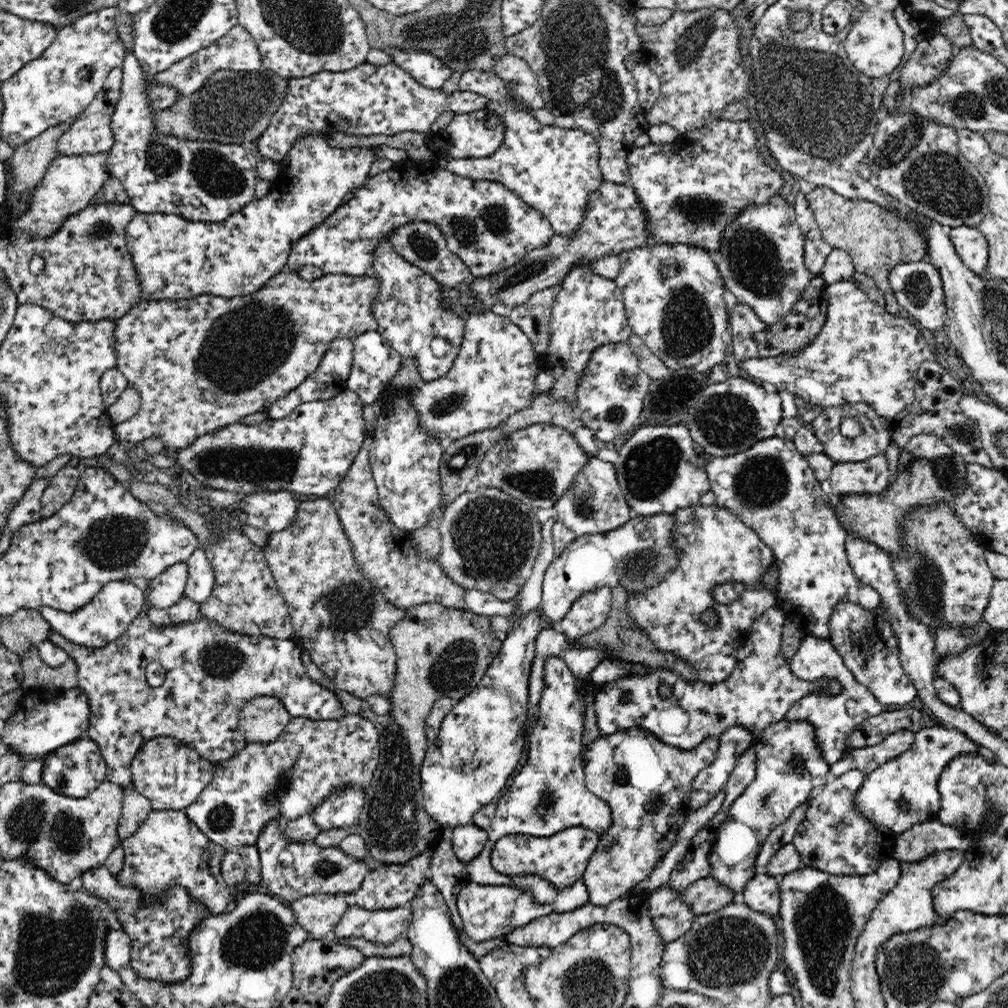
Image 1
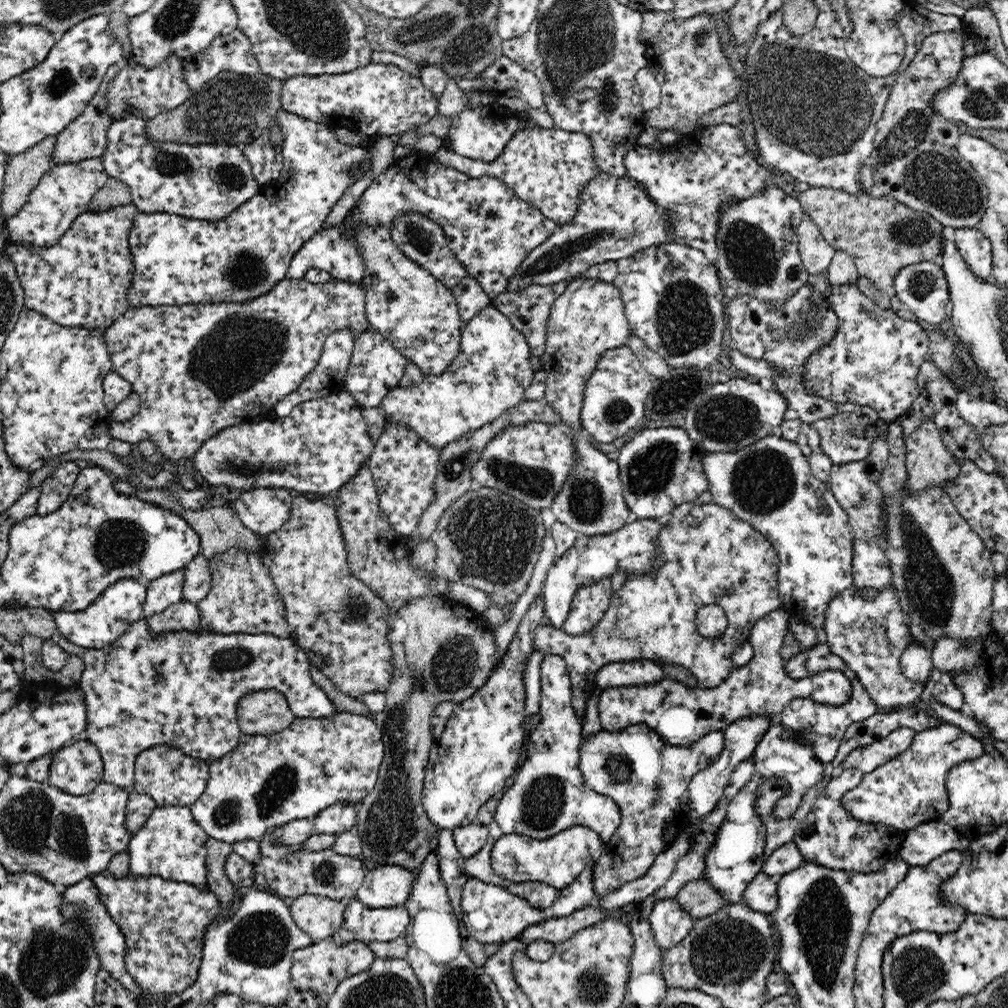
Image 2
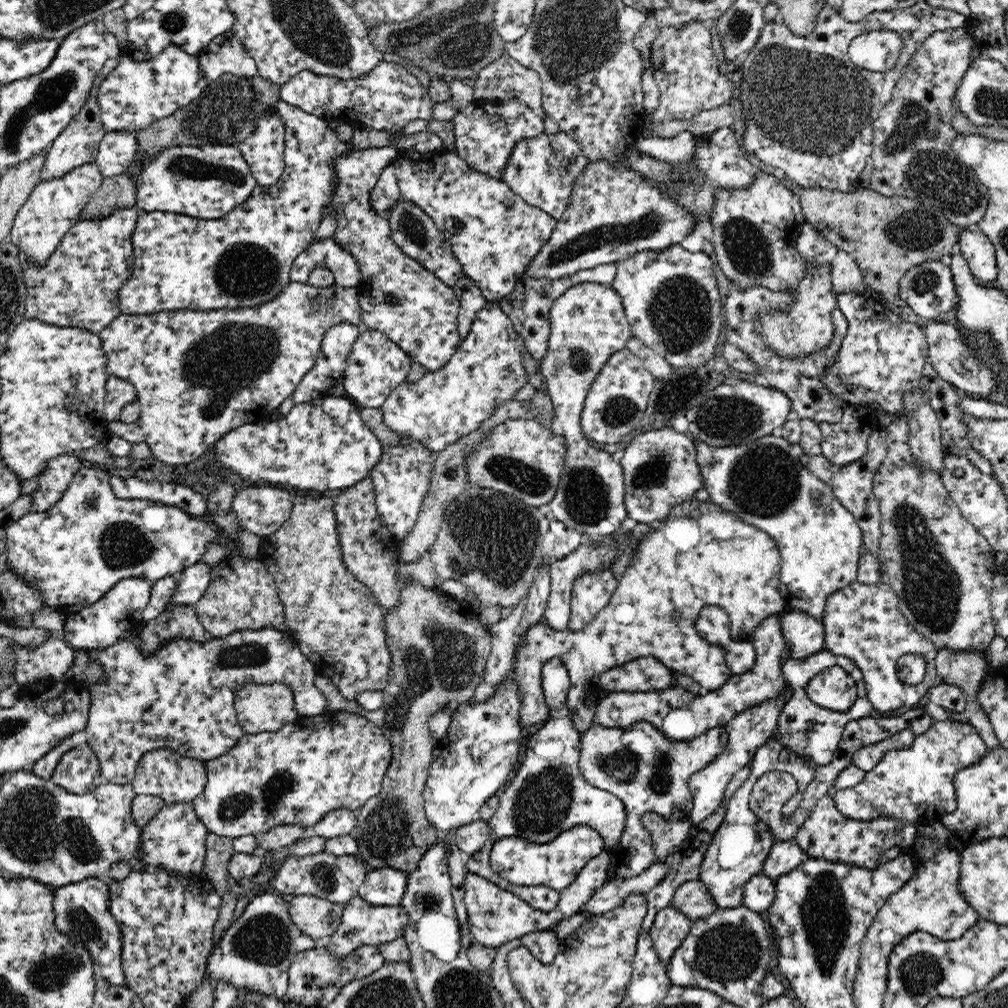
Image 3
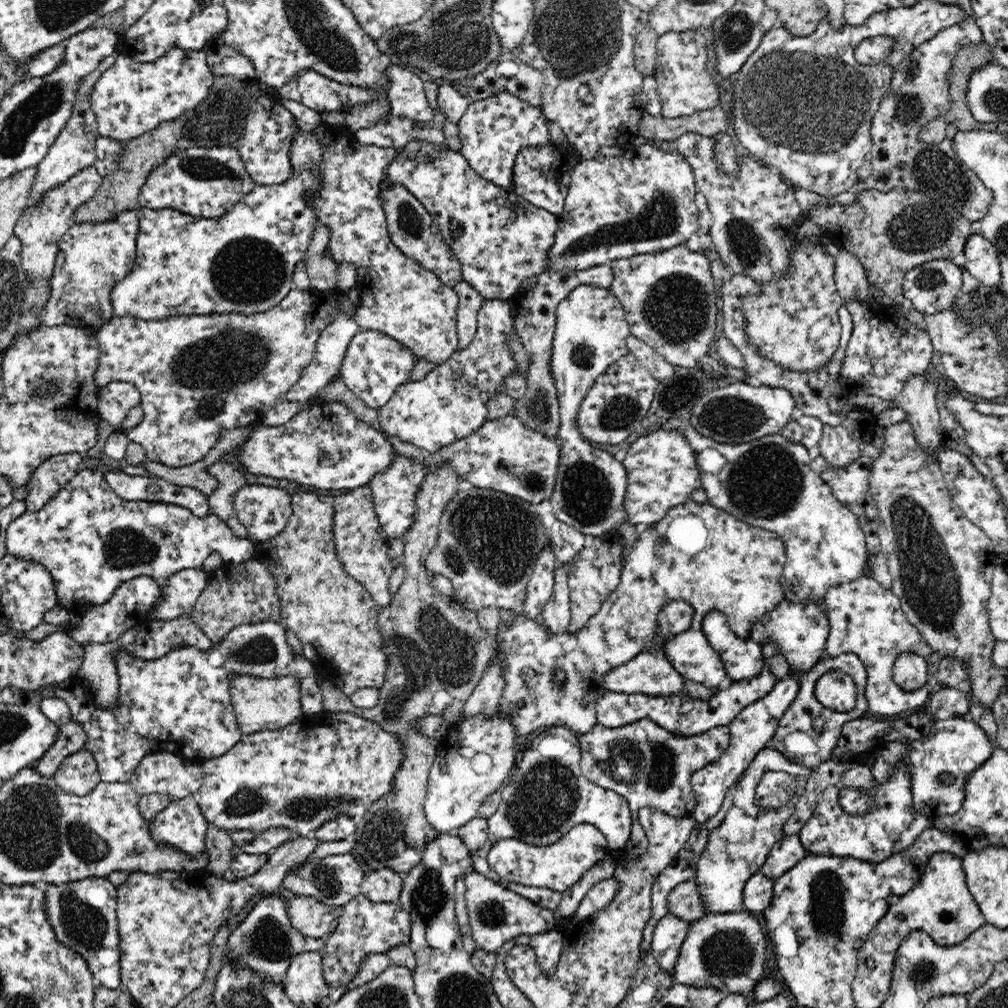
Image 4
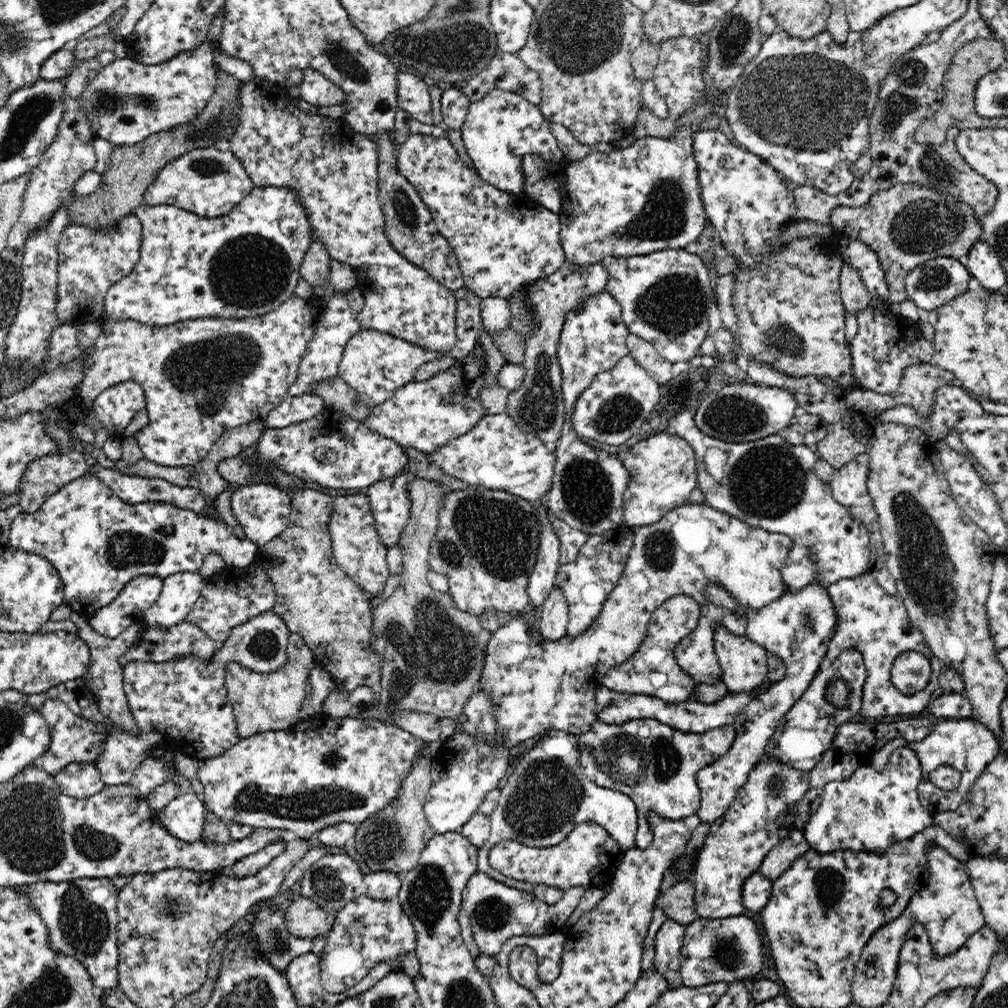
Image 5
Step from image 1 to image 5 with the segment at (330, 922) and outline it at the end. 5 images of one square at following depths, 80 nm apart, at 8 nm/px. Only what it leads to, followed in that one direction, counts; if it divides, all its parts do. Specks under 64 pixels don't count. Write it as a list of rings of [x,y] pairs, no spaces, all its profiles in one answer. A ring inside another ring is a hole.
[[[299,896],[284,905],[285,921],[292,936],[316,938],[333,927],[328,922],[328,910],[311,898]]]

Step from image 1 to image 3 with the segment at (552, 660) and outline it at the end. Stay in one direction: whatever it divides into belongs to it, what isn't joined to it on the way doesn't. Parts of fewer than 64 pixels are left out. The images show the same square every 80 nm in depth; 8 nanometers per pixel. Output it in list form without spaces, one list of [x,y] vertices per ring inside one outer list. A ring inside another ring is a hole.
[[[558,657],[550,658],[542,666],[542,692],[548,705],[548,720],[528,740],[526,758],[518,768],[510,785],[499,795],[498,808],[489,824],[486,844],[468,858],[468,872],[481,876],[500,888],[525,900],[531,907],[548,912],[559,902],[560,891],[548,886],[516,886],[508,883],[491,869],[489,851],[495,841],[508,836],[518,836],[528,841],[544,844],[554,840],[561,832],[576,825],[592,827],[605,842],[606,848],[618,844],[626,822],[624,803],[614,794],[600,790],[584,779],[579,768],[581,733],[574,726],[567,705],[571,687],[566,665]]]

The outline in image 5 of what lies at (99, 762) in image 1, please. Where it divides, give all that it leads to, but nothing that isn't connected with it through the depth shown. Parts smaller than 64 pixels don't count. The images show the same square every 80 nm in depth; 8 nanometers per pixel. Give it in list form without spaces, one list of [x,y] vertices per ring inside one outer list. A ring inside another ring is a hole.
[[[94,763],[68,764],[62,771],[58,771],[54,778],[64,795],[78,799],[98,794],[105,784]]]

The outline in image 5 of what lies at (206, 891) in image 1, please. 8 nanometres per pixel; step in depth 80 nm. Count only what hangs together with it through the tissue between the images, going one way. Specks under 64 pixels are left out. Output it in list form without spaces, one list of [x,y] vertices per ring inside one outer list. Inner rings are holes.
[[[193,791],[179,794],[156,816],[158,823],[170,835],[186,841],[186,843],[193,843],[203,838],[206,813],[202,797]]]

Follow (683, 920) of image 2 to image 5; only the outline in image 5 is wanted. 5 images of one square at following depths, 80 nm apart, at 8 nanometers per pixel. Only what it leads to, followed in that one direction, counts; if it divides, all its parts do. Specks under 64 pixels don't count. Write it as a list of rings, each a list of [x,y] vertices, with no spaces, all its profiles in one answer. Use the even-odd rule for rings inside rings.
[[[668,918],[656,932],[654,964],[658,973],[662,973],[662,977],[670,989],[683,986],[679,971],[686,927],[686,924],[680,924],[678,921]]]

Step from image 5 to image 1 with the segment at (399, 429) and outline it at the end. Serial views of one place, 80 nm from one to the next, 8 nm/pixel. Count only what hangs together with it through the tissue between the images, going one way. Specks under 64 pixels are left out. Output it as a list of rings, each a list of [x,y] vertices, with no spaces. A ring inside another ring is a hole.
[[[492,311],[470,315],[465,319],[463,341],[452,368],[441,379],[421,382],[411,396],[413,407],[421,417],[421,427],[433,432],[434,436],[445,443],[499,427],[509,416],[531,407],[534,399],[539,396],[534,388],[538,373],[544,369],[542,358],[543,355],[534,350],[528,335],[510,319]]]

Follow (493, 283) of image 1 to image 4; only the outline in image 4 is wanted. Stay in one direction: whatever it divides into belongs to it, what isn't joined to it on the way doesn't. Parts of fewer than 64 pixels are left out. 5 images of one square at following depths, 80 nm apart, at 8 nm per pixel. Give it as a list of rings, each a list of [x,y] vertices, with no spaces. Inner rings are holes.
[[[655,146],[628,147],[622,156],[596,155],[583,159],[571,172],[571,181],[562,214],[554,236],[554,244],[544,260],[544,271],[582,269],[606,265],[610,261],[630,258],[638,254],[655,253],[685,245],[698,228],[700,212],[694,203],[696,181],[688,161],[680,154],[667,154]]]

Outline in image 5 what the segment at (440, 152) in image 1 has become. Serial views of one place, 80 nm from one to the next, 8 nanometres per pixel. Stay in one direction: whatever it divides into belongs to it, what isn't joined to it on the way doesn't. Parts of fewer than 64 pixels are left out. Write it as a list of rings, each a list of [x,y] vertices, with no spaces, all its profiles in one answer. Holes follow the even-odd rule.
[[[494,89],[482,100],[470,103],[460,132],[466,153],[477,173],[488,184],[510,193],[518,194],[522,190],[522,157],[532,153],[554,162],[565,157],[551,133],[549,120],[537,105],[515,92]]]

